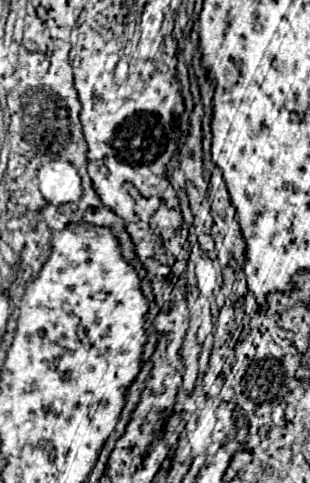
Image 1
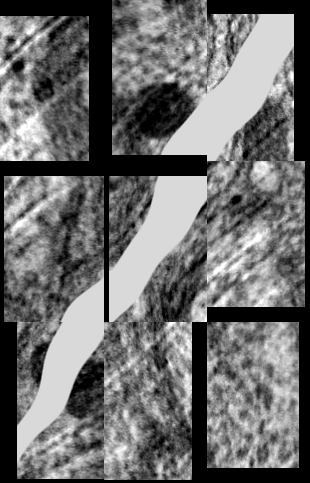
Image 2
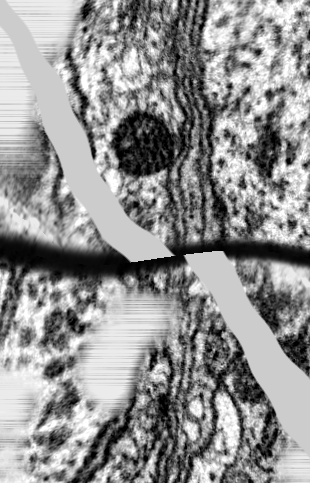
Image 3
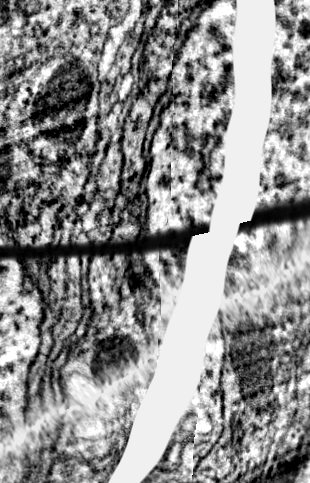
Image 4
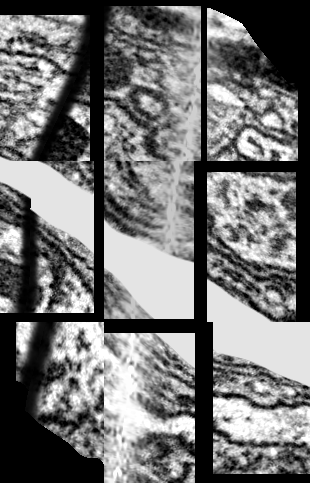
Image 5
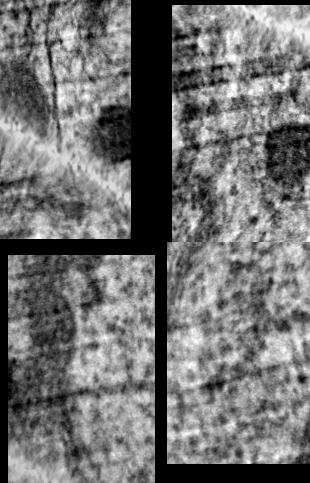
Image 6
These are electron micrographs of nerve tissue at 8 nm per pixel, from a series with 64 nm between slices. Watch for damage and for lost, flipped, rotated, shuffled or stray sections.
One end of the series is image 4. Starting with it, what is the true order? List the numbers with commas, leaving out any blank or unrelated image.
4, 6, 2, 1, 3, 5

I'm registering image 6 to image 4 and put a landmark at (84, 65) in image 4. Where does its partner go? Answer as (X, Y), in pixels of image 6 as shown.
(279, 191)

